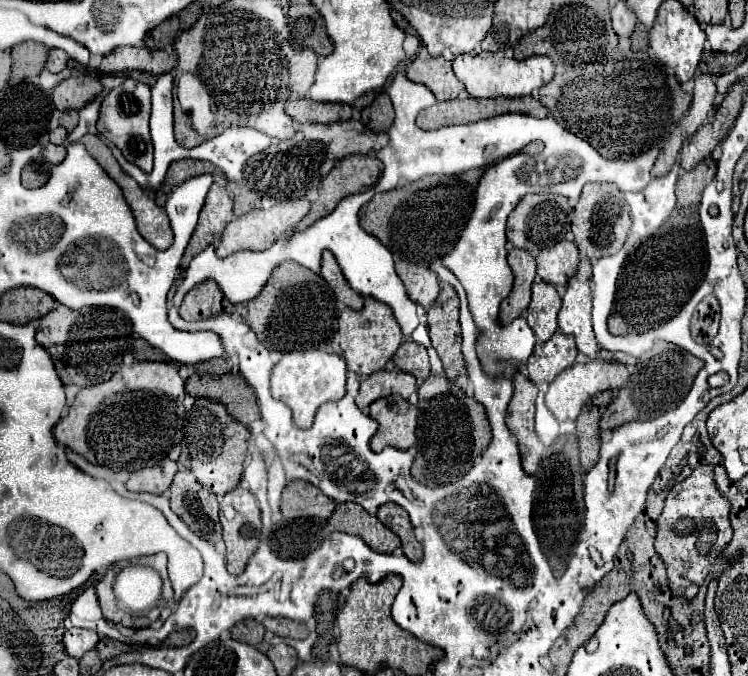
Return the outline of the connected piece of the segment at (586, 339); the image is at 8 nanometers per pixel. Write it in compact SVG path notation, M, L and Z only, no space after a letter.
M583 258L579 262L575 276L569 278L567 292L563 296L563 306L559 312L559 328L565 334L573 334L579 352L583 352L589 358L599 358L599 360L623 360L625 358L625 364L633 364L635 360L631 356L625 356L621 352L609 352L597 346L597 340L591 328L589 278L591 278L591 264L587 258Z

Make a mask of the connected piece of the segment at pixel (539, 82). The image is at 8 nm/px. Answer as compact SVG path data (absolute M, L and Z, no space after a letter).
M491 52L459 54L453 60L453 72L465 84L465 90L475 98L497 98L497 96L527 96L531 90L551 82L555 64L547 56L529 56L525 60L515 58L493 58Z

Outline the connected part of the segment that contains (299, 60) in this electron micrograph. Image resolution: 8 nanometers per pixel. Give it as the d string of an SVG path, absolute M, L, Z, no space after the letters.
M309 48L295 52L289 58L289 88L291 92L305 96L307 90L313 86L315 72L317 72L317 54Z

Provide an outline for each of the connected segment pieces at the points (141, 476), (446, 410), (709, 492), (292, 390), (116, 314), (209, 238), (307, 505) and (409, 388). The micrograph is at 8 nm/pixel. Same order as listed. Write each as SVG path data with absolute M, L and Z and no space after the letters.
M165 460L157 466L133 472L131 478L127 480L127 488L131 492L163 494L171 486L175 472L177 472L177 464L173 460Z
M431 374L423 380L423 384L417 390L419 394L419 430L417 430L417 446L419 452L415 456L411 474L415 480L427 486L439 486L439 484L449 484L455 482L459 476L471 470L475 458L489 446L491 442L491 426L485 414L485 408L471 396L467 396L457 384L453 384L449 378L441 374Z
M697 466L691 476L669 490L663 512L657 520L655 550L661 556L673 596L695 598L699 586L713 568L717 556L731 540L729 502L721 498L713 484L713 466Z
M317 348L295 350L283 354L279 364L273 368L271 392L275 400L285 402L293 410L293 420L299 428L309 428L321 404L345 396L345 378L347 378L347 364L339 354L333 352L329 354Z
M59 304L41 318L37 328L37 342L51 354L61 382L65 386L77 384L79 388L109 380L121 364L121 356L131 348L131 336L133 328L123 312L95 306L71 310Z
M213 184L207 192L207 198L205 198L205 204L199 212L199 222L197 222L197 228L187 244L187 250L183 254L183 260L181 260L181 268L185 270L189 266L189 260L201 252L205 246L213 244L223 228L233 220L233 200L229 196L229 192L219 186L219 184Z
M293 480L283 490L281 514L285 520L305 518L305 516L329 518L333 508L335 502L329 496L325 496L317 486L305 480Z
M379 370L363 378L359 394L355 398L355 404L367 412L369 404L377 398L389 396L389 394L401 394L403 398L409 398L415 392L415 378L401 370Z

